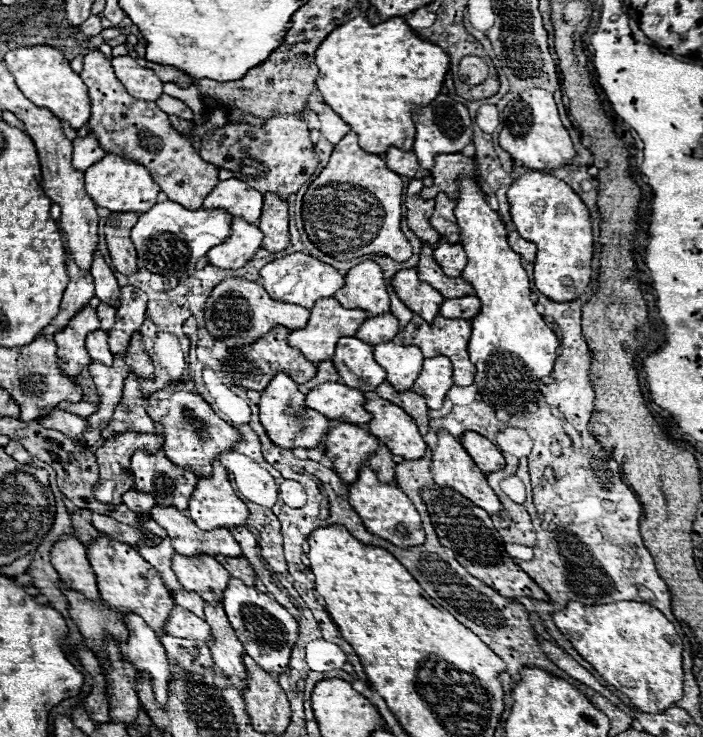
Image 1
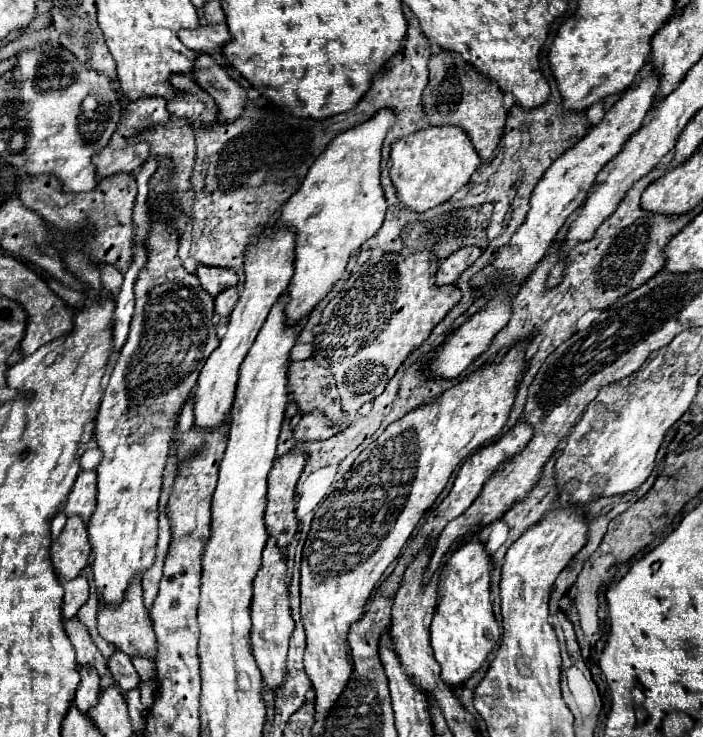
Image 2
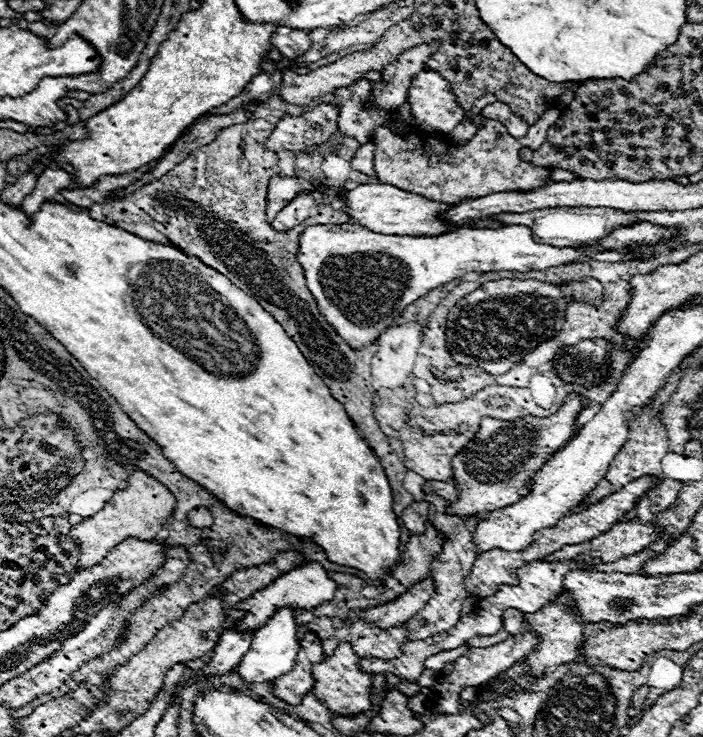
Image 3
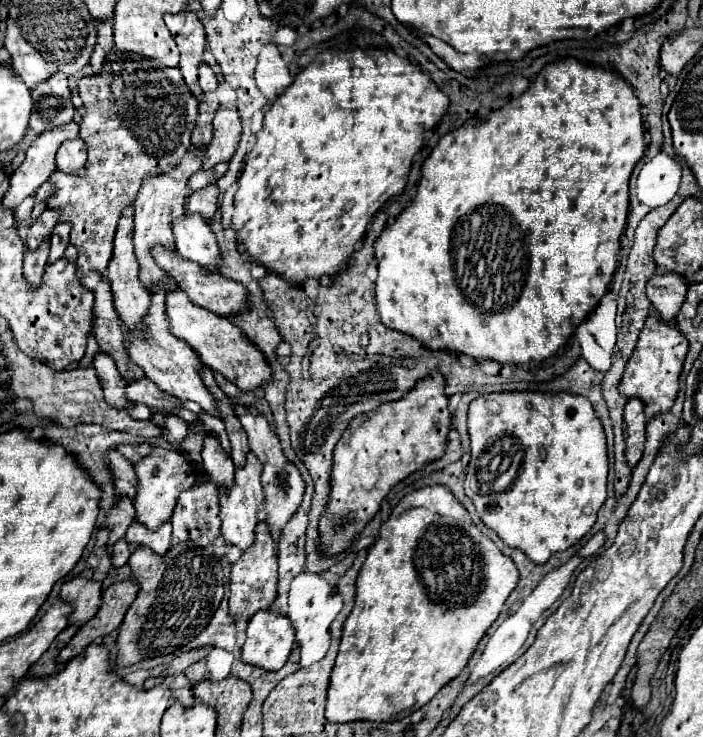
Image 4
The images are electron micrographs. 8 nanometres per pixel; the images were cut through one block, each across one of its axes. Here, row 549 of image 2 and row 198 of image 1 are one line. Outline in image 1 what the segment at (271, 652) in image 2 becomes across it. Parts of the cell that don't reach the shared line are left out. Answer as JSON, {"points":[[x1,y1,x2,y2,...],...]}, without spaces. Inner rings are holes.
{"points":[[264,194,264,208,258,222,264,232,262,248,268,252,280,252,290,244,288,232,288,204,276,194]]}

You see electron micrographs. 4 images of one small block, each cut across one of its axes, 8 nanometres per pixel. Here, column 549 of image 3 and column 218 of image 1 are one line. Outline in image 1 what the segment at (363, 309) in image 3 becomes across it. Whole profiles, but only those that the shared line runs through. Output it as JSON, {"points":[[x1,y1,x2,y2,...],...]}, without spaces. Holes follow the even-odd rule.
{"points":[[234,218,232,234,228,236,228,240,224,240,220,246,208,250,206,258,216,268,236,270,254,258,260,244,262,244,260,228,254,224,248,224,242,218]]}

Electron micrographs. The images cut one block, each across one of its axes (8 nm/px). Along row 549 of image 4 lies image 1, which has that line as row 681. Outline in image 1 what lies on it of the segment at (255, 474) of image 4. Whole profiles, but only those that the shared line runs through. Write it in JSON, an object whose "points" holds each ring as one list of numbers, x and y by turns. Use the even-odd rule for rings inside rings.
{"points":[[206,604,204,614,206,614,206,622,212,628,212,640,208,642,208,648,212,650,216,668,224,676,228,676,228,678,236,676,242,680,242,684,246,684,248,674,246,674,246,666,242,662,244,648,238,642,236,632,232,630,232,626,224,614,222,604,218,604,218,606]]}

